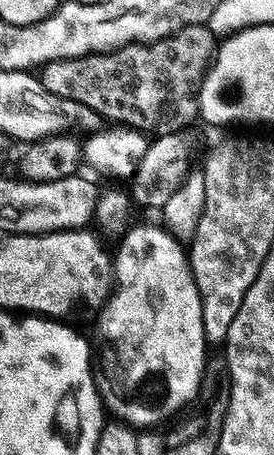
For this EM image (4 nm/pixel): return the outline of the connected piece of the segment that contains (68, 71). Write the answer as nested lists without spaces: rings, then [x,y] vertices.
[[[186,25],[173,37],[147,45],[126,45],[112,53],[48,61],[42,66],[41,80],[45,91],[85,103],[108,122],[140,131],[178,133],[199,117],[199,88],[211,68],[216,48],[217,38],[206,25]]]

